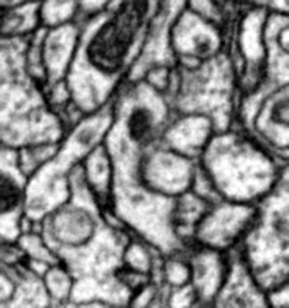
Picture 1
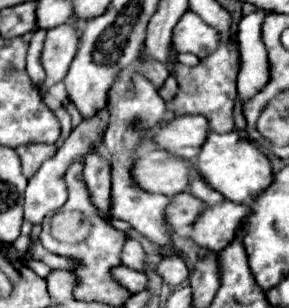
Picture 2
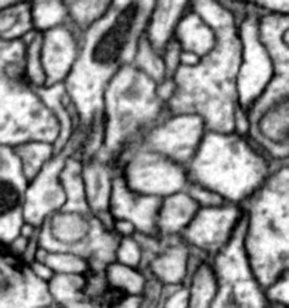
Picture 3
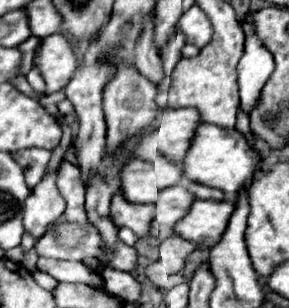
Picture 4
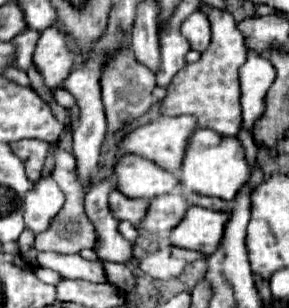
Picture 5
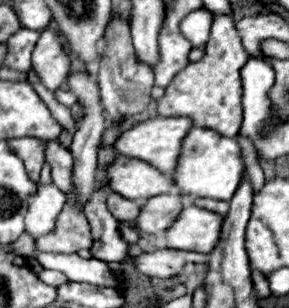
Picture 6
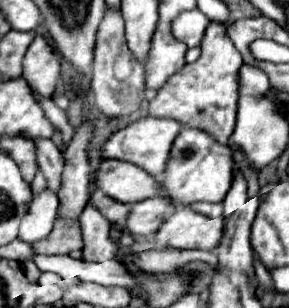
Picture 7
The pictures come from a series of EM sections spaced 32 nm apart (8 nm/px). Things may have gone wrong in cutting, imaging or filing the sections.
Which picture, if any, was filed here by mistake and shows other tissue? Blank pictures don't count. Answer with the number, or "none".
none

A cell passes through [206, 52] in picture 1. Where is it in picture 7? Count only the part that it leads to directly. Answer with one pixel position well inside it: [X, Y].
[189, 28]

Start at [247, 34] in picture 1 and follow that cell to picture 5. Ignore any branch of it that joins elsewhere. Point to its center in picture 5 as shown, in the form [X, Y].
[257, 76]

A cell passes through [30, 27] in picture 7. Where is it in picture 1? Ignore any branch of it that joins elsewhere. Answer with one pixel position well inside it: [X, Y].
[61, 5]

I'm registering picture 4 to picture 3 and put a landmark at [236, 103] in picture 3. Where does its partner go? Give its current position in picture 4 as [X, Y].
[236, 96]

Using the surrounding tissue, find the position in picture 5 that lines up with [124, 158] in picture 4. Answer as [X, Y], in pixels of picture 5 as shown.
[124, 151]

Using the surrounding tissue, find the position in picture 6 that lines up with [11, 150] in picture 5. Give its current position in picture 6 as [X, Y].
[11, 150]

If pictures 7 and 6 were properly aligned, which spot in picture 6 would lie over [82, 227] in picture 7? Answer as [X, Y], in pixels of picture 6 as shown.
[88, 225]

